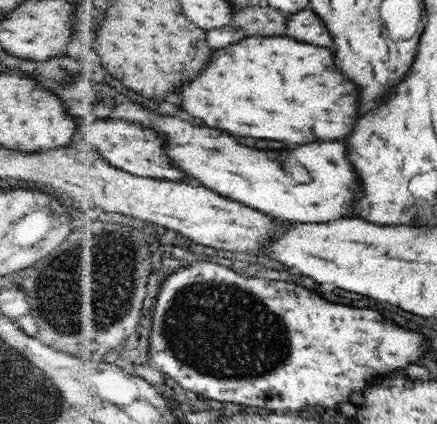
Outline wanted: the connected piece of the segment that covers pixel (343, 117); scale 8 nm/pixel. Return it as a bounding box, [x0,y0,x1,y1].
[178,36,358,144]

